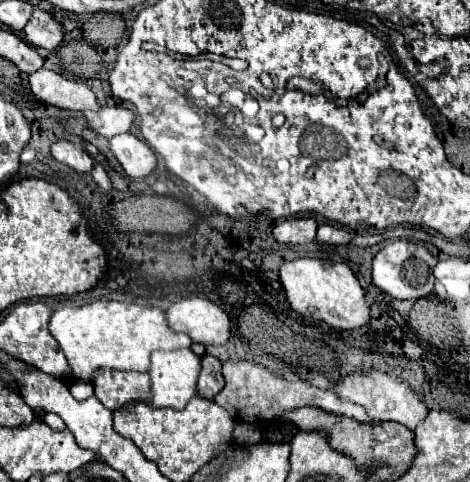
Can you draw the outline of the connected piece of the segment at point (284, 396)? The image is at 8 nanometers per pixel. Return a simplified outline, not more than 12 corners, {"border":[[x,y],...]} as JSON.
{"border":[[250,361],[224,363],[214,397],[236,421],[318,407],[364,425],[362,405]]}

